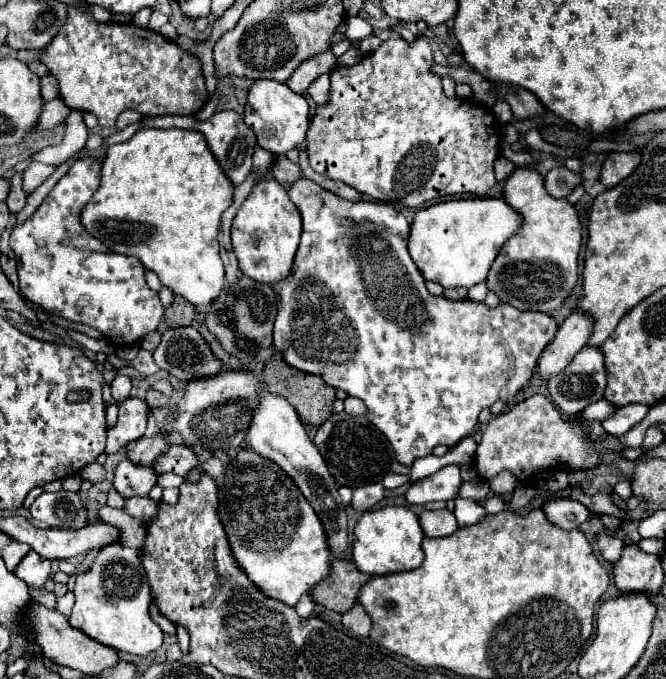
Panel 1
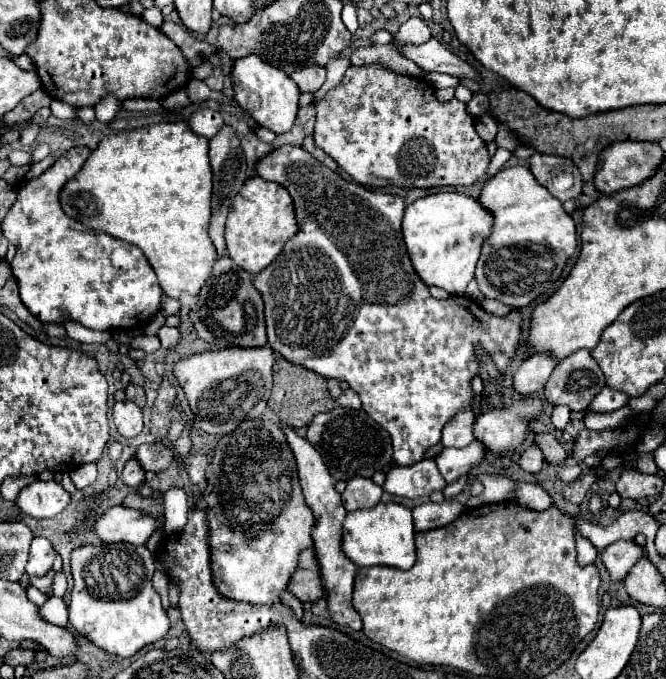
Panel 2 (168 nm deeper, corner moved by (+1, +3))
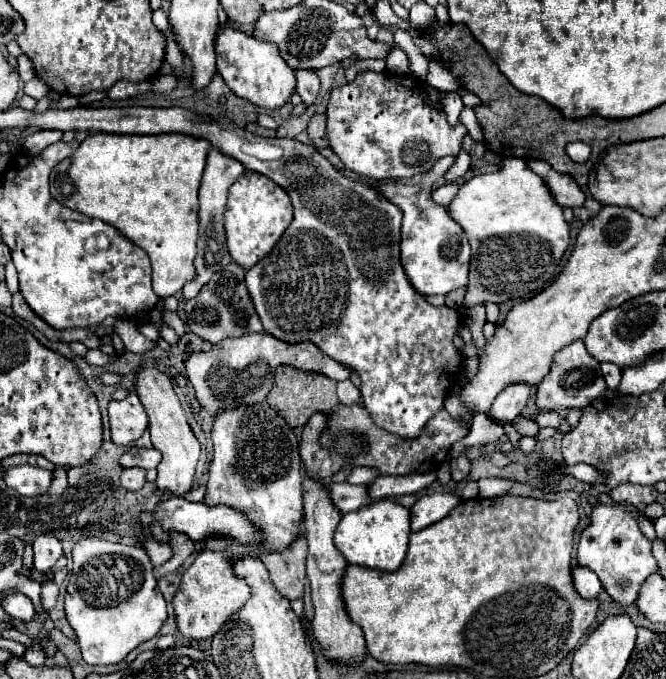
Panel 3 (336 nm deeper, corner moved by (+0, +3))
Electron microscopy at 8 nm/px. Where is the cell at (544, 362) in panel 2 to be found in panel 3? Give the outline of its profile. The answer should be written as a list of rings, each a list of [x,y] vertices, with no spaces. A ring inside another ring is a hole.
[[[511,384],[507,386],[493,402],[493,406],[487,412],[487,418],[491,422],[511,422],[515,420],[521,410],[527,404],[527,398],[531,396],[531,386],[527,384]]]

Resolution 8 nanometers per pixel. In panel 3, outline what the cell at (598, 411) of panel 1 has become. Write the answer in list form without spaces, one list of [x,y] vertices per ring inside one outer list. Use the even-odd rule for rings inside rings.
[[[541,412],[535,416],[535,422],[543,428],[543,426],[551,426],[551,428],[559,428],[559,424],[563,422],[563,418],[557,412]]]

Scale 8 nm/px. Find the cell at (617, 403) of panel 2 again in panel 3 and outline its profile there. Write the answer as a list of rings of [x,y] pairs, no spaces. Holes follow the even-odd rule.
[[[601,364],[601,372],[603,372],[603,378],[605,378],[607,386],[611,390],[617,390],[617,386],[621,382],[621,370],[617,370],[615,364]]]

